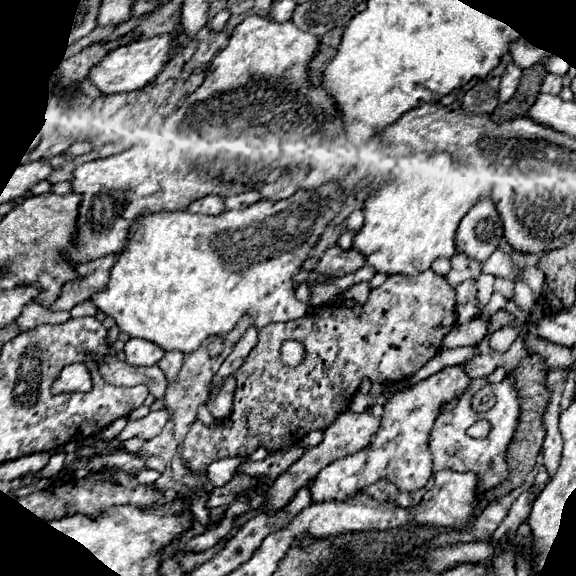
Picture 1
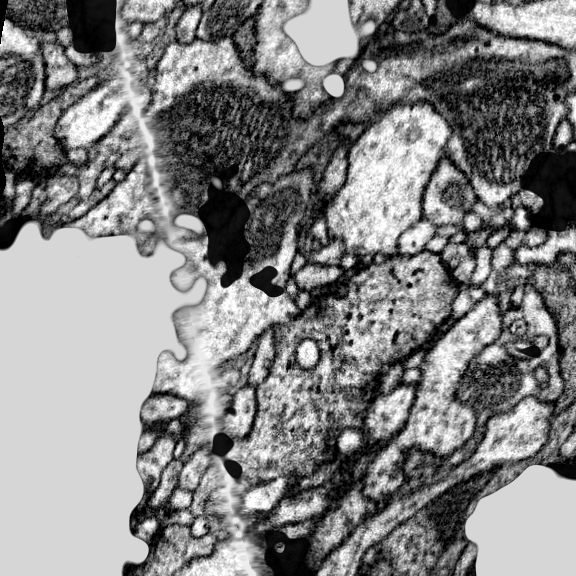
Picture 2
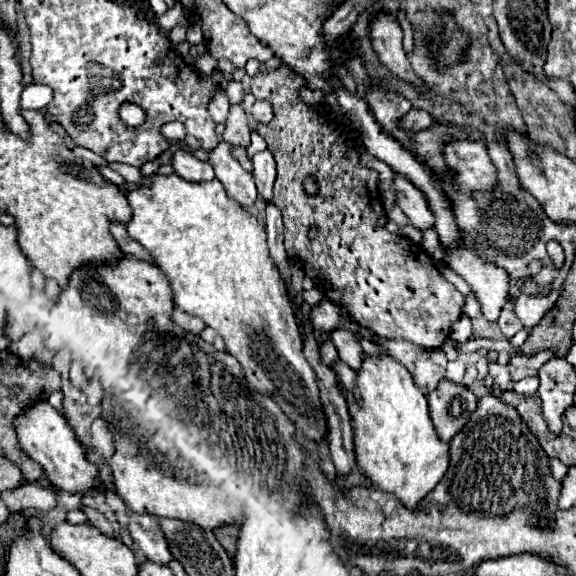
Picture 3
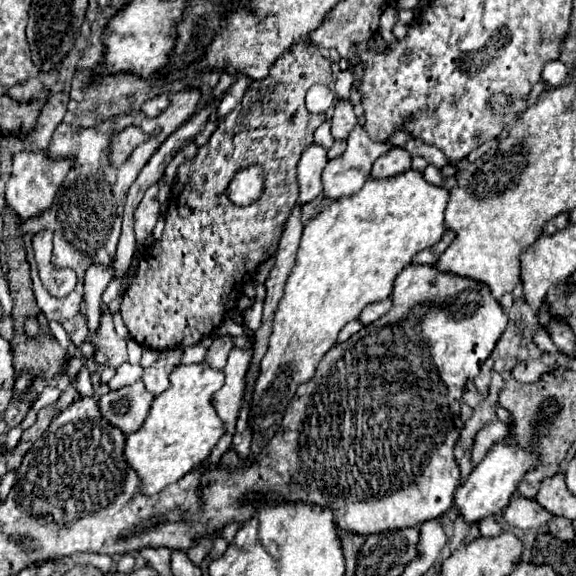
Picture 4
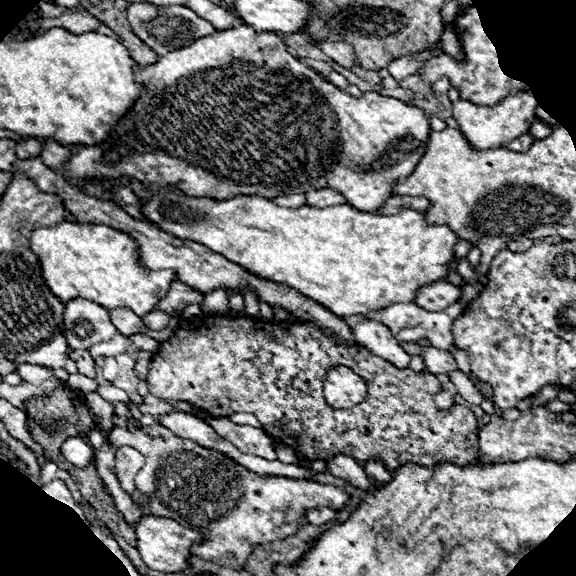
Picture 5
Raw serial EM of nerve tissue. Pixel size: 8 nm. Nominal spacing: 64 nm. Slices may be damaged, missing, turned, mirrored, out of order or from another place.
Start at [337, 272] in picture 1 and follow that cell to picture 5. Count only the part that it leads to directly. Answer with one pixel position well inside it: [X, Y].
[180, 294]

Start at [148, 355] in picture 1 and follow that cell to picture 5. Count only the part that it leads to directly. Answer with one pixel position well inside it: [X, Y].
[438, 294]

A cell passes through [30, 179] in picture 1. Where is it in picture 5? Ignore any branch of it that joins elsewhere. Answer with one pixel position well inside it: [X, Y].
[484, 127]

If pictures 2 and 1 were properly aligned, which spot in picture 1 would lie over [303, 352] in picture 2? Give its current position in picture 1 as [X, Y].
[291, 350]

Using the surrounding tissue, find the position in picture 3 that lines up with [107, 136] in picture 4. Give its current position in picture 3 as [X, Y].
[478, 144]

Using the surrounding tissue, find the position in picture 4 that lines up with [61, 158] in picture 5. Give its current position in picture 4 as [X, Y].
[222, 526]

